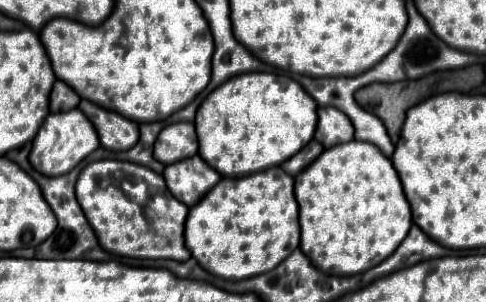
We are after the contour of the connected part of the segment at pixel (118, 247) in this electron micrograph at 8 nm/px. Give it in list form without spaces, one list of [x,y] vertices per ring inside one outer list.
[[[111,159],[89,163],[77,179],[77,201],[99,245],[109,253],[135,259],[175,261],[187,261],[191,257],[183,237],[189,207],[169,193],[161,175],[143,165]]]

